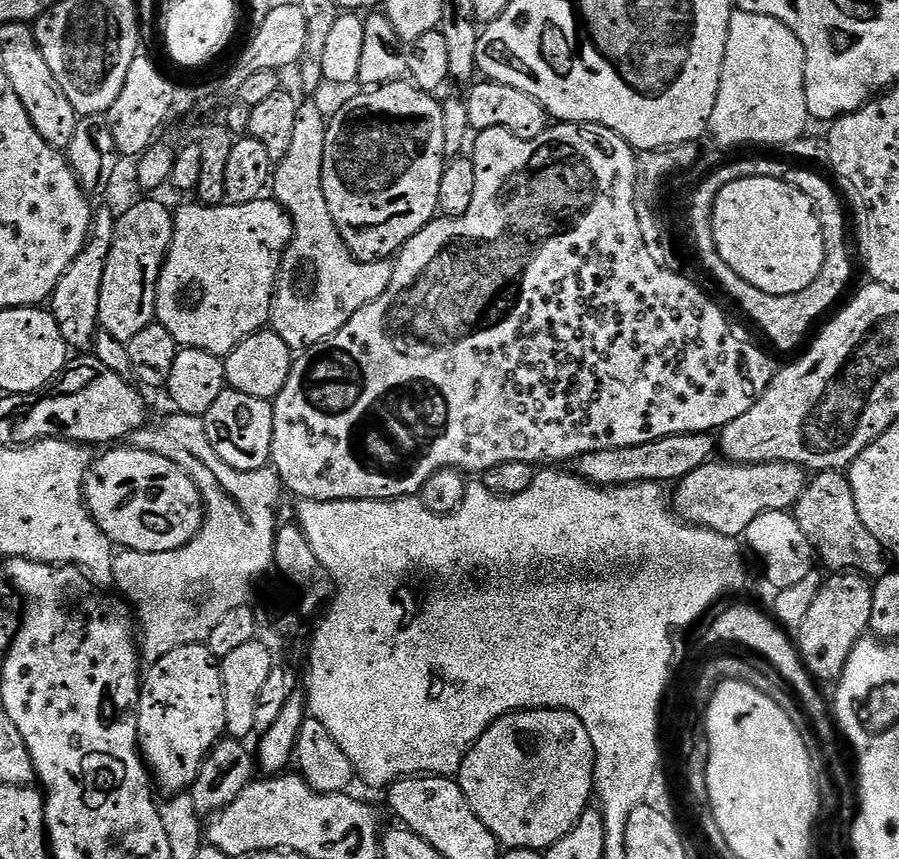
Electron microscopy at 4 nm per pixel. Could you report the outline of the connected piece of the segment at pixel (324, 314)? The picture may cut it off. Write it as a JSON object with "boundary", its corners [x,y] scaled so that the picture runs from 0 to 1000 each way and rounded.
{"boundary":[[[343,114],[343,118],[331,120],[331,139],[327,141],[323,175],[318,184],[306,192],[300,211],[301,227],[320,246],[325,256],[325,281],[316,292],[303,345],[300,382],[329,412],[358,402],[369,390],[376,389],[376,384],[380,384],[398,362],[420,348],[429,333],[434,333],[437,313],[432,303],[398,302],[380,279],[376,263],[372,263],[372,254],[367,249],[367,240],[363,240],[363,226],[358,221],[358,184],[363,175],[365,140],[363,130],[360,135],[359,128],[347,116],[350,115]]]}

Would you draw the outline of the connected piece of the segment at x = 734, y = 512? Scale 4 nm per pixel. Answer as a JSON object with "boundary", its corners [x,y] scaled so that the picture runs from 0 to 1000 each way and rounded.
{"boundary":[[[789,538],[776,542],[751,565],[750,591],[758,605],[775,615],[789,615],[801,624],[826,625],[830,612],[853,596],[884,593],[897,562],[895,546],[888,540],[852,538],[851,540],[816,540]]]}

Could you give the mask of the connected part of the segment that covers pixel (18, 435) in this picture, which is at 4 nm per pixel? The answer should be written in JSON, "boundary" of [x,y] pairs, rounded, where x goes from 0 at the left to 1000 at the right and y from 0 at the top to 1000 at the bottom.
{"boundary":[[[103,418],[101,423],[102,444],[81,456],[62,456],[59,461],[44,459],[36,464],[30,461],[8,462],[9,475],[13,478],[9,503],[19,518],[61,510],[95,519],[125,519],[137,513],[133,512],[137,508],[138,511],[146,509],[148,503],[160,497],[166,484],[165,475],[156,462],[157,453],[139,439],[127,435],[127,431],[119,428],[112,419]]]}

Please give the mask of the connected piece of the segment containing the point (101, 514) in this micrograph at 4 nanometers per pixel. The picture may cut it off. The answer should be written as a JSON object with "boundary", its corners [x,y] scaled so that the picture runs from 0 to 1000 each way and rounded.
{"boundary":[[[125,519],[119,524],[112,525],[116,527],[112,531],[108,530],[103,534],[102,542],[98,546],[97,554],[93,555],[93,584],[97,587],[99,598],[102,601],[105,608],[121,624],[126,634],[132,636],[135,639],[143,643],[188,643],[189,640],[198,640],[202,636],[210,633],[222,619],[224,612],[227,611],[227,582],[222,577],[222,572],[218,569],[216,560],[200,546],[199,540],[189,538],[189,533],[180,533],[176,529],[164,526],[157,522],[146,519],[133,520],[138,519]]]}

